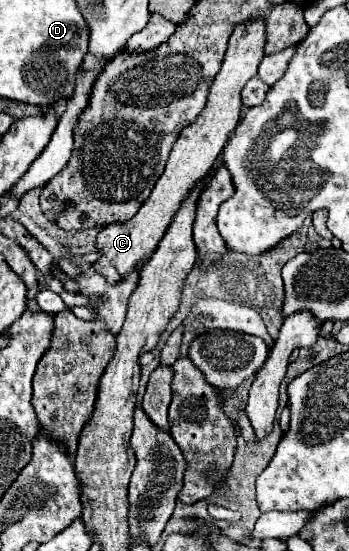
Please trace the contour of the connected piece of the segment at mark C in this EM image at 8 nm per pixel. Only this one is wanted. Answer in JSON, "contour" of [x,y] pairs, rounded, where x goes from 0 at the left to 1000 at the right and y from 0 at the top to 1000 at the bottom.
{"contour":[[[722,34],[699,38],[670,49],[670,60],[659,64],[653,89],[636,111],[636,125],[613,140],[602,162],[596,162],[596,183],[590,194],[573,201],[573,209],[521,234],[510,256],[499,260],[476,307],[464,321],[447,328],[430,358],[413,365],[401,383],[355,401],[355,405],[315,405],[287,419],[281,437],[281,456],[292,466],[269,477],[287,499],[298,499],[315,514],[344,510],[355,499],[390,488],[395,477],[407,477],[418,466],[441,459],[453,448],[458,434],[470,430],[481,408],[493,405],[499,390],[521,376],[521,365],[533,354],[556,343],[562,332],[596,321],[607,310],[619,289],[630,285],[659,241],[676,234],[688,220],[688,201],[693,201],[693,183],[688,183],[688,165],[739,132],[739,118],[756,103],[756,78],[762,78],[762,49],[756,34]]]}

